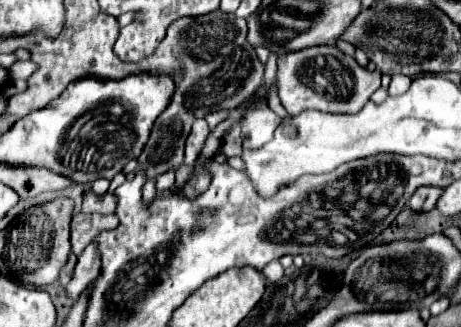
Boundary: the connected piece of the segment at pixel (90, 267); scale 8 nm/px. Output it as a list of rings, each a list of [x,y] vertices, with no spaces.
[[[90,244],[80,256],[78,256],[78,264],[74,268],[72,280],[66,286],[66,292],[72,300],[78,300],[80,294],[88,288],[88,284],[100,274],[100,254],[96,250],[94,244]]]

